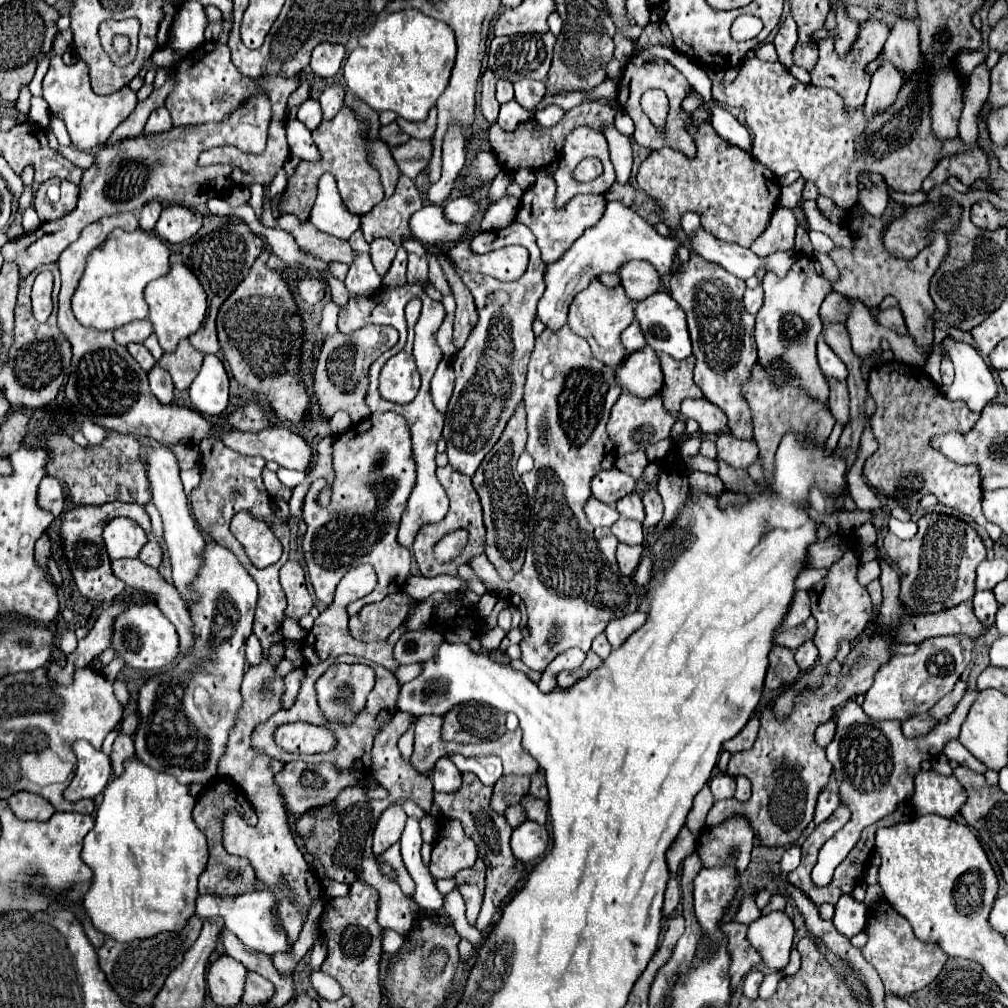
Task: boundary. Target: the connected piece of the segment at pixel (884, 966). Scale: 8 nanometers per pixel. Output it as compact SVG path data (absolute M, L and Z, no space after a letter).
M880 901L870 911L866 933L868 933L868 943L862 949L862 955L878 971L886 991L894 993L898 997L910 995L918 989L924 989L928 983L932 983L938 977L938 973L942 971L942 967L948 959L948 955L938 945L920 941L912 933L908 921L904 921L904 917L900 917L890 907L888 901Z

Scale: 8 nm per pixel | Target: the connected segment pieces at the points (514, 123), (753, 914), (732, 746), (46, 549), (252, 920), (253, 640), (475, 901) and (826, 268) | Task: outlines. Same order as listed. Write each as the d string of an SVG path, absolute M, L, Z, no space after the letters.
M508 101L500 107L500 115L498 115L498 125L504 131L514 131L520 123L532 119L534 111L528 111L524 107L520 107L516 101Z
M748 897L748 899L744 899L744 903L740 905L740 909L738 909L738 913L736 913L736 921L738 923L744 923L744 925L750 925L752 921L756 921L758 917L760 917L762 913L760 913L760 909L756 907L756 903L754 903L754 897Z
M754 713L754 715L750 717L750 721L746 723L746 727L744 727L744 729L742 729L742 731L740 731L736 737L728 739L728 741L726 741L722 747L724 747L726 751L730 751L730 753L750 749L750 747L754 745L754 741L756 741L758 727L760 727L760 723L758 723L758 713Z
M44 533L38 541L36 541L36 561L40 567L46 567L46 557L50 555L50 537L48 533Z
M260 891L258 895L240 895L240 897L216 897L216 895L200 895L196 901L196 915L224 917L226 927L250 949L256 949L264 955L288 953L292 945L288 945L288 937L284 937L284 929L276 923L276 895L272 891Z
M252 633L250 637L248 637L248 641L246 641L246 659L248 659L248 663L260 663L260 657L262 655L262 647L260 647L260 641L258 641L258 637Z
M482 857L476 859L474 867L458 871L456 877L454 877L456 887L460 889L460 893L462 893L462 897L464 897L466 919L468 919L470 925L476 923L476 917L478 917L480 907L482 907L482 897L484 897L484 877L486 877L486 865L484 865Z
M814 252L814 268L816 272L833 283L838 280L839 273L835 263L827 254Z

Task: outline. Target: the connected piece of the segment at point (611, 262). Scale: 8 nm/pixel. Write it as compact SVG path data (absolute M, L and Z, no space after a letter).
M618 201L608 203L604 217L588 231L584 231L584 235L572 243L572 247L564 253L564 257L560 257L560 261L546 265L546 291L538 301L538 317L546 327L560 329L566 323L568 305L580 289L586 289L594 279L600 277L600 273L616 273L618 265L624 265L634 259L650 261L660 275L670 275L676 265L678 245L678 239L658 235L656 229L646 223L634 209L628 209Z

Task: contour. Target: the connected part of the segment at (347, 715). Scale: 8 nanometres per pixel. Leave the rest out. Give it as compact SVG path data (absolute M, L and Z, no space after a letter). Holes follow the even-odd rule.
M362 663L332 665L316 681L320 709L328 719L348 723L354 717L354 713L364 709L366 695L372 691L372 687L374 687L372 667L362 665ZM342 685L352 687L352 697L350 697L350 701L344 701L344 703L340 703L340 699L338 699L338 691Z

